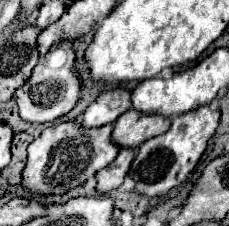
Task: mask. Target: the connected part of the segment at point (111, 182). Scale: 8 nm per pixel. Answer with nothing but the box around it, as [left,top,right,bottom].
[96,148,136,194]

